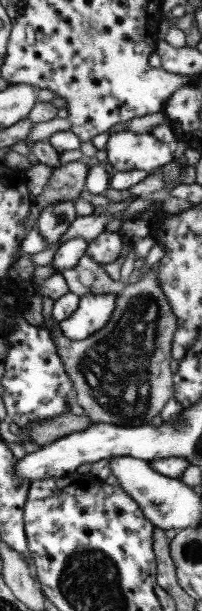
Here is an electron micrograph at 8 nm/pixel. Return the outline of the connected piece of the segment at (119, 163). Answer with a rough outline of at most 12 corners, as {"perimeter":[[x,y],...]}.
{"perimeter":[[111,132],[105,156],[116,171],[154,171],[174,144],[150,132]]}

